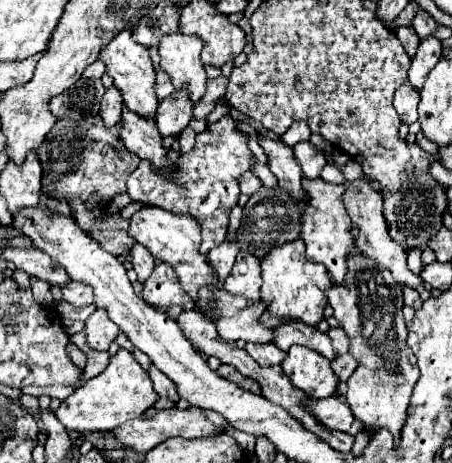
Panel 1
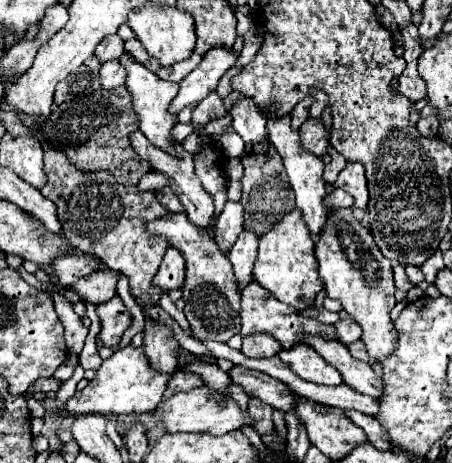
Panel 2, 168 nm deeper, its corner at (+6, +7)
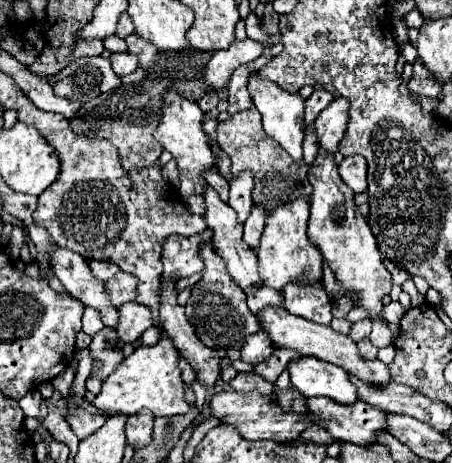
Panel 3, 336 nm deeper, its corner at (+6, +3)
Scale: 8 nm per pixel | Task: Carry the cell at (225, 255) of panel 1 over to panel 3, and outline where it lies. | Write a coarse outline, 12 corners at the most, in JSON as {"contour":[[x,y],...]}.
{"contour":[[252,172],[230,182],[228,204],[240,224],[250,216]]}

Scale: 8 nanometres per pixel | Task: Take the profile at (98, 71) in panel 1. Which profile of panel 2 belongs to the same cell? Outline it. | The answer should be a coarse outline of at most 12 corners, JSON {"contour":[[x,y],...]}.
{"contour":[[106,36],[94,54],[100,62],[120,58],[124,40],[120,36]]}

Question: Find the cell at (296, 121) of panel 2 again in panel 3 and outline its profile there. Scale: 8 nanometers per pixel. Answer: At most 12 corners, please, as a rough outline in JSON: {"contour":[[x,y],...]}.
{"contour":[[324,88],[314,90],[304,106],[304,124],[310,126],[334,96]]}

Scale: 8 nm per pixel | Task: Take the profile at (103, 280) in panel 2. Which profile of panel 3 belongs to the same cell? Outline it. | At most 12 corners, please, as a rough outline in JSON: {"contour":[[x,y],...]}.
{"contour":[[118,272],[104,286],[114,306],[136,298],[136,278]]}

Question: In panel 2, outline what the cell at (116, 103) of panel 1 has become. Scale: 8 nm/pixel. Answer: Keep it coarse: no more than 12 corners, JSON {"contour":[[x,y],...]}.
{"contour":[[108,60],[100,68],[102,88],[126,82],[120,60]]}

